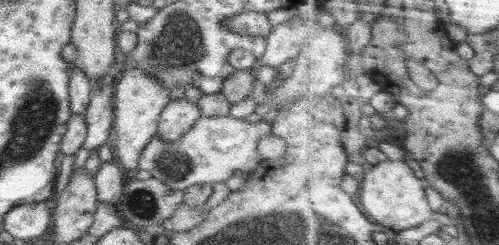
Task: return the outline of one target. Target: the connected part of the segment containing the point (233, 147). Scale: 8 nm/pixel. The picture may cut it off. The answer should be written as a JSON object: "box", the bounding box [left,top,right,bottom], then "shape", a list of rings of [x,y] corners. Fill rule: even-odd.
{"box":[138,114,271,189],"shape":[[[230,114],[225,116],[202,117],[182,137],[176,141],[165,142],[158,133],[154,134],[144,146],[138,162],[138,169],[148,171],[156,179],[159,179],[170,189],[182,189],[196,184],[226,182],[230,177],[243,171],[252,170],[261,162],[262,156],[258,152],[258,141],[263,135],[271,133],[271,124],[262,119],[258,122],[236,119]]]}

